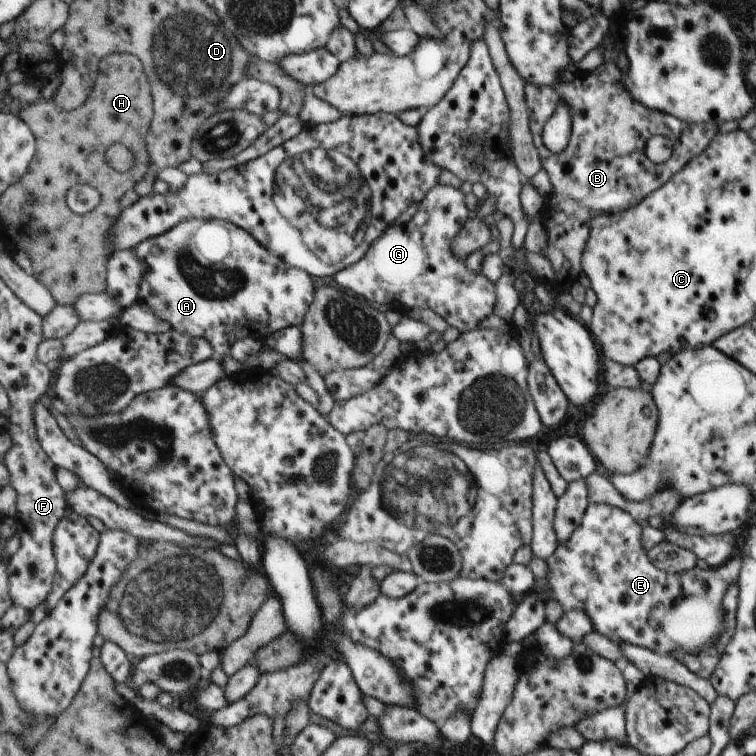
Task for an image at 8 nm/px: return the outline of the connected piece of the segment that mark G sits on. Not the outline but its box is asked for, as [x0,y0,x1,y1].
[334,183,497,333]

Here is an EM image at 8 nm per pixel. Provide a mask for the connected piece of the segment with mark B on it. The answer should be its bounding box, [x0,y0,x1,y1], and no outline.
[526,60,718,286]

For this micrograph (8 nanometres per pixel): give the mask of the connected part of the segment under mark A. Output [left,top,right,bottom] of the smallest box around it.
[134,219,315,360]

